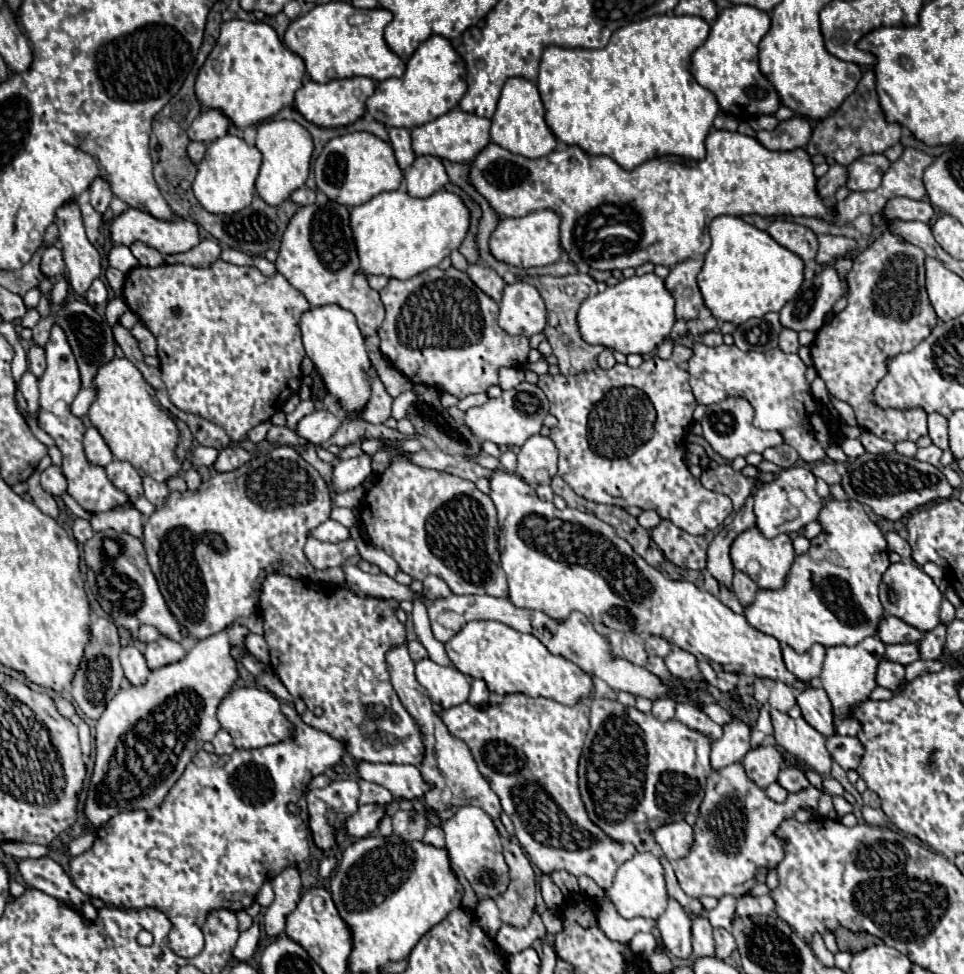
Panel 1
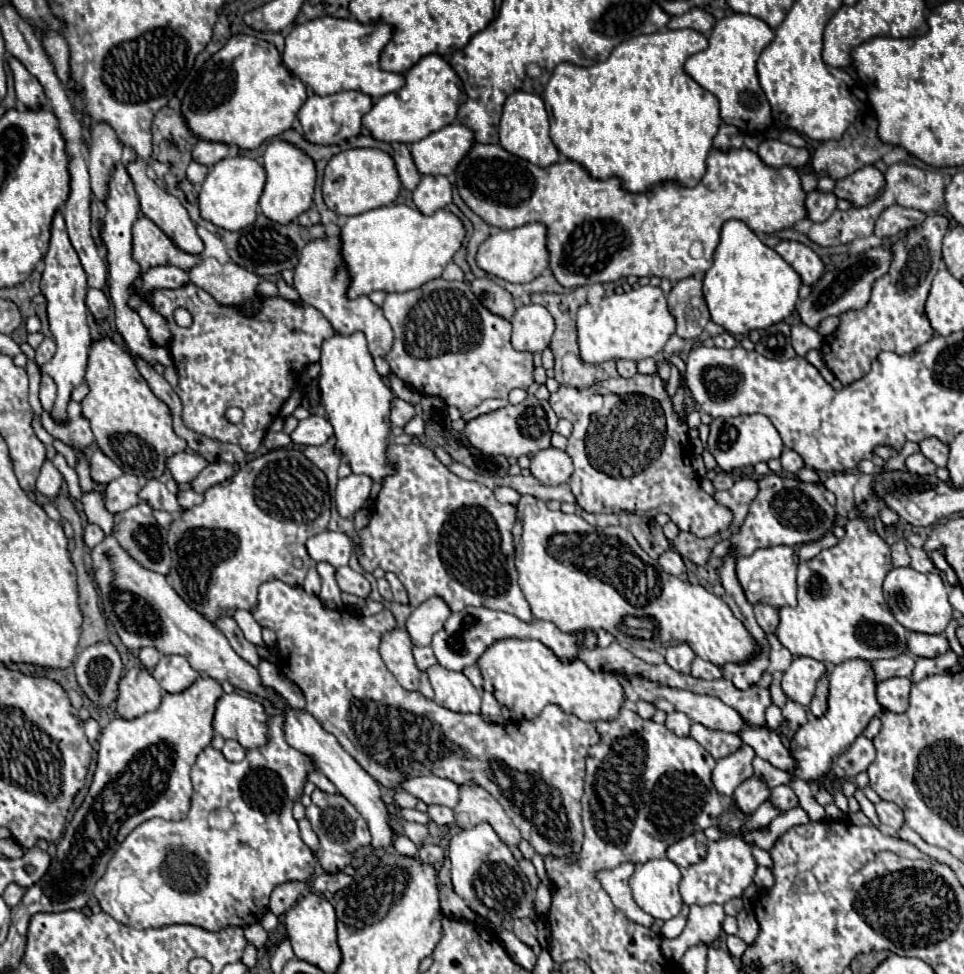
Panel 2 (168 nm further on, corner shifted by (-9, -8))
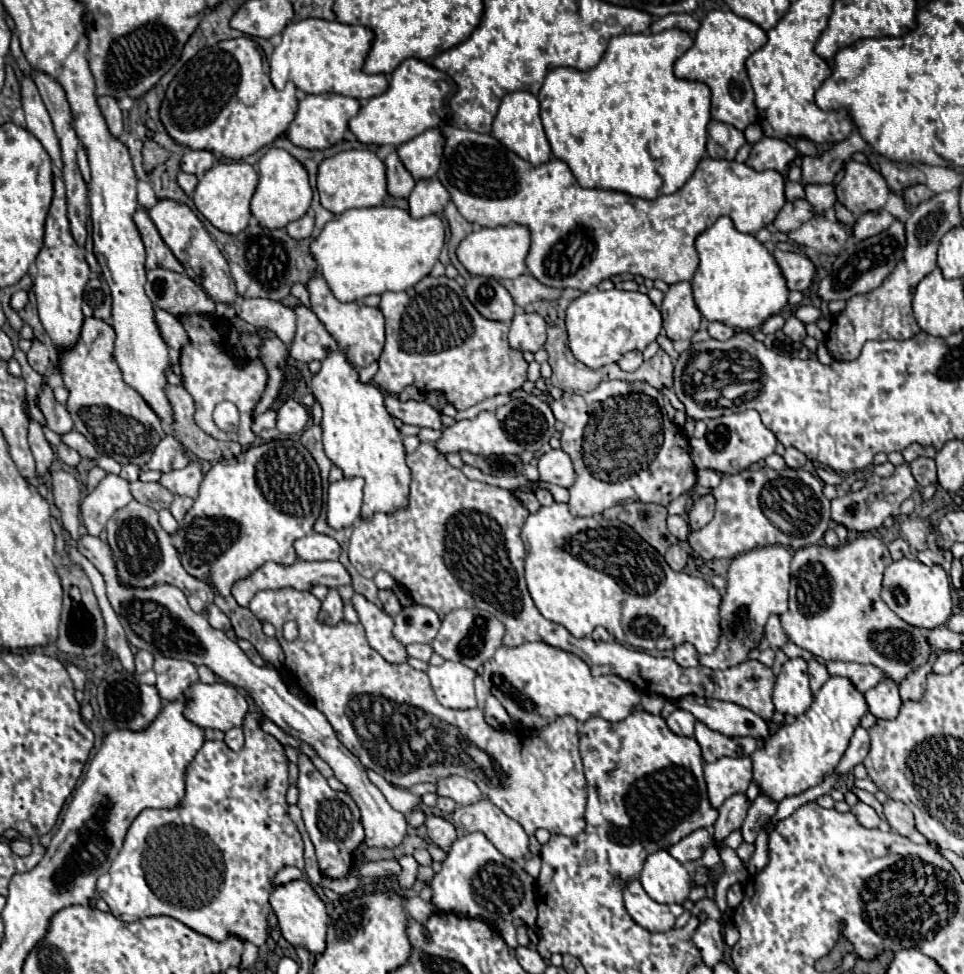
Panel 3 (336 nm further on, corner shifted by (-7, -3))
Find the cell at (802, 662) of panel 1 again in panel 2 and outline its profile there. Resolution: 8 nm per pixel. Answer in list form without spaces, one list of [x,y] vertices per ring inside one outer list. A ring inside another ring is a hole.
[[[797,658],[783,674],[783,682],[781,682],[783,692],[787,694],[787,698],[803,706],[809,706],[815,694],[815,686],[825,674],[827,674],[827,666],[823,662],[811,658]]]

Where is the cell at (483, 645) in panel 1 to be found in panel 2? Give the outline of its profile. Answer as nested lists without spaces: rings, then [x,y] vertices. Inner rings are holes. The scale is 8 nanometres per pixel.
[[[497,640],[479,656],[477,668],[485,680],[485,688],[491,688],[499,704],[513,708],[519,720],[535,718],[551,702],[585,722],[613,720],[625,698],[621,684],[611,674],[593,672],[581,660],[563,664],[539,640]]]

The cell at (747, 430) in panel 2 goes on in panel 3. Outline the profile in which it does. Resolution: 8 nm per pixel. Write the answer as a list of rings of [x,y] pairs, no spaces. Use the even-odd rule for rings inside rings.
[[[747,409],[731,415],[723,415],[717,419],[707,421],[707,433],[703,439],[691,439],[691,453],[693,453],[693,463],[703,469],[715,469],[719,473],[739,473],[747,469],[749,465],[769,457],[775,451],[777,437],[761,423],[761,417],[757,411]]]

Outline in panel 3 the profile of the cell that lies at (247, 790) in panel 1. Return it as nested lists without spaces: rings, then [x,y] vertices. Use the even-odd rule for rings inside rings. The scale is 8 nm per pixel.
[[[261,713],[245,715],[245,745],[239,751],[231,751],[225,741],[203,743],[185,769],[185,797],[175,809],[145,809],[131,823],[123,849],[107,875],[97,881],[99,895],[117,919],[139,921],[151,915],[167,915],[213,941],[225,941],[229,935],[257,947],[267,941],[273,875],[287,865],[303,869],[303,841],[287,811],[273,811],[273,805],[287,809],[287,757],[281,743],[261,729],[261,717]]]

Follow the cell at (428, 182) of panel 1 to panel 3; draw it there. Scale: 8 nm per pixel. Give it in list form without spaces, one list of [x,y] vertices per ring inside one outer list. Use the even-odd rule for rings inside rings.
[[[423,179],[415,183],[409,195],[409,213],[419,219],[441,213],[449,203],[449,191],[437,179]]]

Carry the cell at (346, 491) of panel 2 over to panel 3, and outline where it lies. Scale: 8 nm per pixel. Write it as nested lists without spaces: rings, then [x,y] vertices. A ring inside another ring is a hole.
[[[341,479],[327,491],[327,525],[345,529],[355,525],[361,511],[363,479]]]

